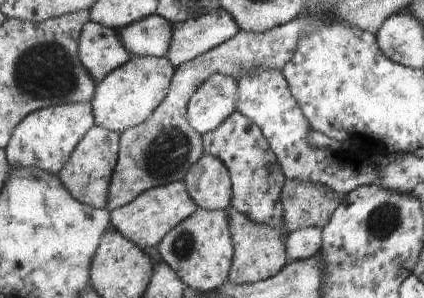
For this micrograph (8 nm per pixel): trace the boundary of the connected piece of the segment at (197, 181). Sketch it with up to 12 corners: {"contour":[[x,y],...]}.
{"contour":[[205,154],[184,183],[200,209],[226,211],[229,168]]}

